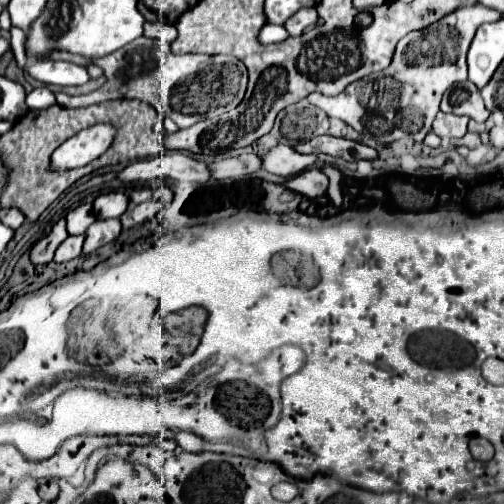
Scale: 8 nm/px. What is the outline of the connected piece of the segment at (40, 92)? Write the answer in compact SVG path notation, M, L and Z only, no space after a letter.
M35 88L31 94L27 94L27 106L31 110L35 108L45 108L45 106L51 106L55 104L55 94L49 90L49 88Z

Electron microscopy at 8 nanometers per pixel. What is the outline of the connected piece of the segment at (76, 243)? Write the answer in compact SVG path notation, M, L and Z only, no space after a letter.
M69 236L55 252L55 262L57 264L63 264L63 262L69 262L73 258L79 258L81 256L81 248L83 248L83 242L85 242L85 236Z

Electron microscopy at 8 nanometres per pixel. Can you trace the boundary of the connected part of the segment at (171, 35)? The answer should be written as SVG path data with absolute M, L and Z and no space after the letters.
M145 22L145 36L171 44L177 38L177 30L175 30L175 26L157 24L157 22Z

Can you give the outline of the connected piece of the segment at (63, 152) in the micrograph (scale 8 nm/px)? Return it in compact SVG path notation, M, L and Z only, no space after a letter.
M95 124L87 130L81 130L53 152L51 170L67 172L91 164L113 146L115 136L117 130L111 124Z

